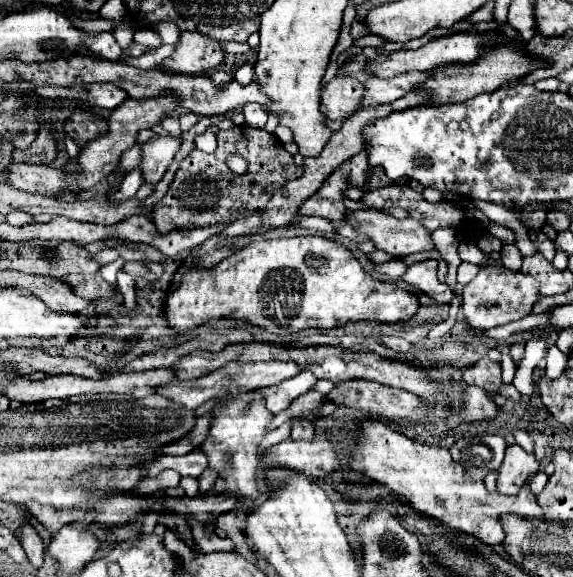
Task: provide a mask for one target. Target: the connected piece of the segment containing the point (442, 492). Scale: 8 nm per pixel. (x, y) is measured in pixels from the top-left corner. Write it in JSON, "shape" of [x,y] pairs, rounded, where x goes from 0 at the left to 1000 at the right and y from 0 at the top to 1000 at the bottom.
{"shape":[[[635,731],[632,749],[635,773],[621,773],[614,780],[611,811],[642,821],[663,839],[674,839],[729,887],[754,894],[792,919],[820,925],[852,946],[876,943],[883,932],[873,901],[880,887],[897,887],[914,898],[939,898],[946,887],[921,842],[911,842],[897,860],[852,853],[848,839],[841,832],[817,828],[803,801],[792,801],[785,783],[771,773],[733,769],[667,731]]]}

